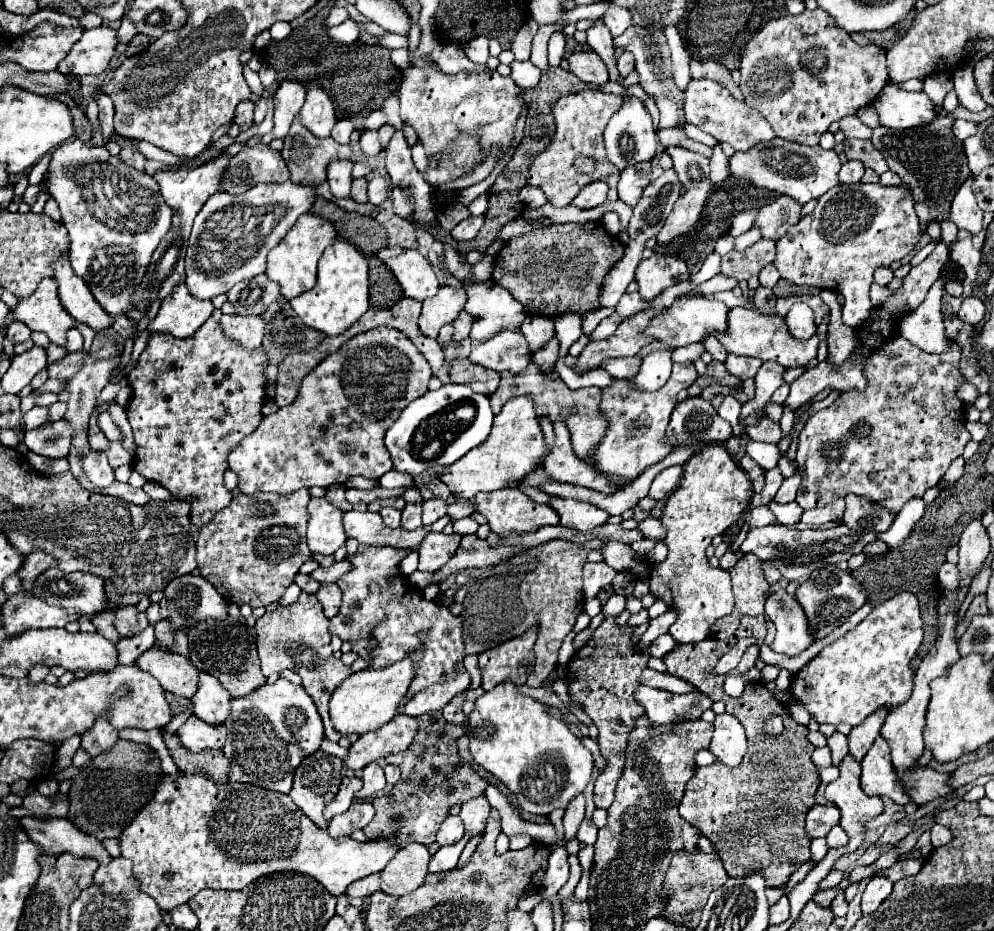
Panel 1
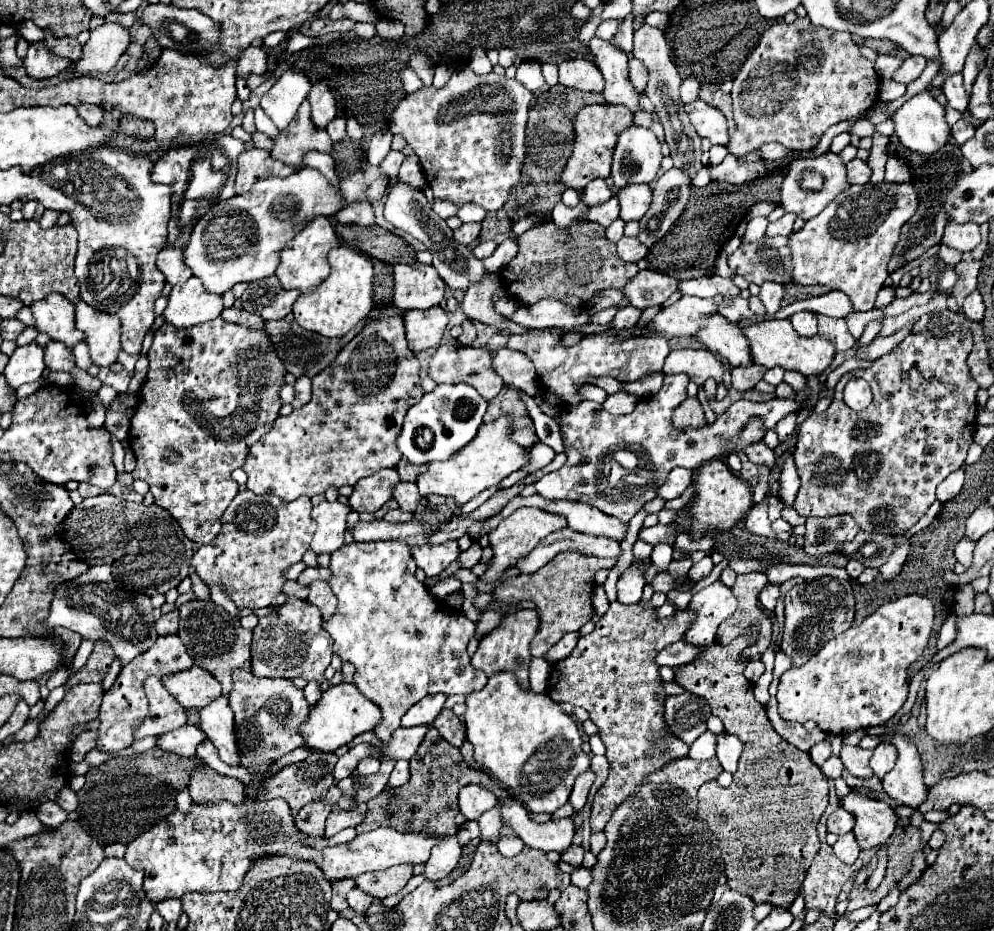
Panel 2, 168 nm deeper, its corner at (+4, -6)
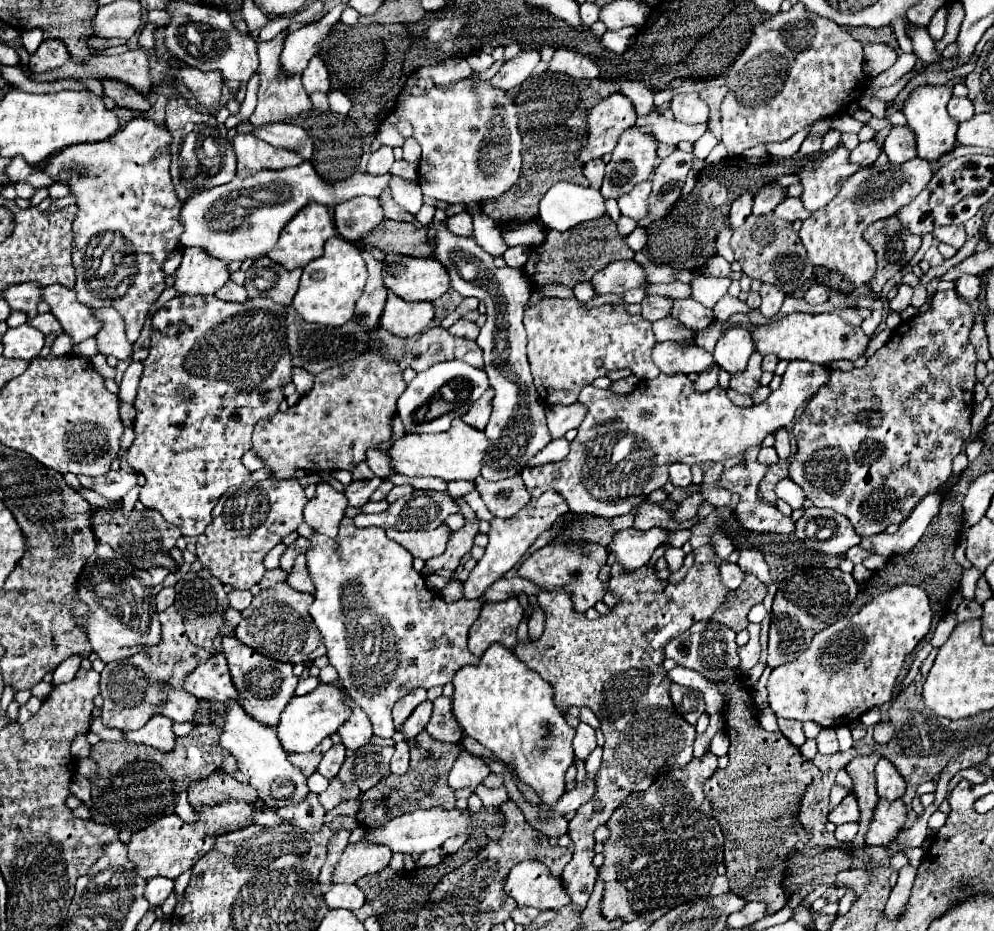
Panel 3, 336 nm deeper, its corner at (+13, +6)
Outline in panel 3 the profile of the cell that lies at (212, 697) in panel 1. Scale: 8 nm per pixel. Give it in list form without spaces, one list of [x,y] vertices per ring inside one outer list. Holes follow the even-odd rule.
[[[227,703],[227,715],[225,715],[225,725],[221,733],[221,745],[227,749],[239,765],[239,771],[249,777],[249,785],[253,785],[259,791],[259,799],[269,807],[269,809],[279,809],[285,805],[293,805],[303,801],[309,795],[307,787],[307,777],[299,767],[295,767],[289,759],[283,747],[279,745],[279,739],[275,731],[249,717],[239,703]]]

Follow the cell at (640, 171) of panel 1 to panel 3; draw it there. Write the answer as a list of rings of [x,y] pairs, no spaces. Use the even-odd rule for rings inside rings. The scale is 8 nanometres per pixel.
[[[643,181],[643,183],[635,185],[635,189],[631,193],[617,199],[621,213],[635,219],[635,221],[647,217],[647,213],[649,213],[649,201],[647,201],[649,193],[651,193],[651,181]]]

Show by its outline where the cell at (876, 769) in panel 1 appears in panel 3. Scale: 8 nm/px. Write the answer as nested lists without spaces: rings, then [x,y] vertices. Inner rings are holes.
[[[879,721],[873,727],[873,737],[877,743],[887,743],[893,737],[893,731],[895,731],[895,727],[891,721]]]

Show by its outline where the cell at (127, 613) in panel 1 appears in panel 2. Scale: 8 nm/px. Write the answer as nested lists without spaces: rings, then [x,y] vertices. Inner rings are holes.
[[[108,565],[90,567],[80,577],[74,577],[68,583],[58,583],[54,589],[54,599],[50,605],[48,617],[42,621],[42,627],[52,631],[54,627],[68,627],[80,633],[84,639],[104,639],[114,647],[116,657],[126,665],[140,653],[148,651],[158,639],[154,631],[150,597],[134,595],[116,585]]]

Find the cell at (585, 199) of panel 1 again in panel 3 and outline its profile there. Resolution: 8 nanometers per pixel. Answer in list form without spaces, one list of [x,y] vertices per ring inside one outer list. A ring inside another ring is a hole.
[[[593,159],[593,161],[585,163],[583,173],[589,179],[593,189],[601,189],[601,181],[603,181],[603,173],[605,173],[605,161],[603,159]]]

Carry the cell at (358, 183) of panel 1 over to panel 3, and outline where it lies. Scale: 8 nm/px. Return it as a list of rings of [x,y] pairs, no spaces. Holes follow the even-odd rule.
[[[355,197],[335,207],[337,231],[347,241],[367,237],[381,221],[385,221],[385,213],[377,197]]]

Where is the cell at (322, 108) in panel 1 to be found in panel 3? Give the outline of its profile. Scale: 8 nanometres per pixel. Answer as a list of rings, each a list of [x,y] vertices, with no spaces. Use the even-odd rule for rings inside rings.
[[[313,55],[309,65],[305,67],[305,71],[301,73],[303,77],[303,87],[307,89],[307,93],[313,93],[313,91],[323,91],[327,93],[331,87],[329,87],[329,73],[327,73],[327,67],[321,59],[321,55]]]

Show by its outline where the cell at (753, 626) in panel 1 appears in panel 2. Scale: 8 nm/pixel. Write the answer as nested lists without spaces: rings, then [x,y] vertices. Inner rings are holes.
[[[750,627],[744,635],[738,635],[730,645],[710,645],[704,647],[702,653],[690,661],[690,665],[682,665],[676,669],[674,681],[686,691],[704,697],[712,707],[712,713],[718,715],[728,733],[736,733],[744,743],[744,753],[734,773],[734,781],[730,787],[720,787],[716,781],[708,781],[698,789],[698,811],[696,817],[704,821],[710,831],[718,837],[718,845],[722,851],[724,873],[728,877],[728,887],[752,897],[756,903],[770,903],[774,907],[790,907],[796,899],[804,875],[812,865],[814,855],[820,849],[816,823],[828,805],[828,781],[820,773],[818,765],[806,751],[784,741],[772,727],[766,717],[766,711],[760,703],[756,703],[752,685],[744,677],[746,663],[740,661],[742,649],[752,645],[758,639],[758,629]]]

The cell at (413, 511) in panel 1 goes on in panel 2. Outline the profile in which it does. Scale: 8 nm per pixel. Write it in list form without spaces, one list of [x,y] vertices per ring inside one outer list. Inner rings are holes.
[[[398,483],[396,489],[394,489],[394,499],[398,501],[402,511],[416,513],[422,507],[422,503],[420,503],[422,497],[420,497],[420,493],[418,493],[414,483]]]

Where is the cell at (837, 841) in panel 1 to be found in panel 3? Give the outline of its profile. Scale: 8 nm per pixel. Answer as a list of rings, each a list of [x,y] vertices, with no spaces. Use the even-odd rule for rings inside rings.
[[[843,823],[835,829],[835,837],[843,843],[851,843],[857,835],[857,823]]]

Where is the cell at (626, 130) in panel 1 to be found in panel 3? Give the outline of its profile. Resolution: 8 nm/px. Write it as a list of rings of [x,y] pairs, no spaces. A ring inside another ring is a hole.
[[[639,127],[627,129],[613,151],[613,159],[607,163],[601,195],[605,199],[619,199],[637,183],[647,181],[657,161],[655,149],[657,141],[653,137],[641,133]]]

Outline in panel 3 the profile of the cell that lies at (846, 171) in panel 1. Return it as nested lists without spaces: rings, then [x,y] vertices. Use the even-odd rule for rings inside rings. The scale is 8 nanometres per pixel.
[[[867,141],[867,143],[859,143],[857,149],[851,151],[851,163],[869,167],[875,163],[875,159],[881,155],[883,147],[877,141]]]

